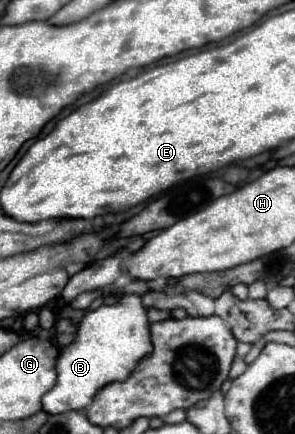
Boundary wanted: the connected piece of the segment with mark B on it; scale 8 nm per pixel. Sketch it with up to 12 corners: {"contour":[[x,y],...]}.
{"contour":[[141,298],[85,312],[47,414],[83,410],[151,350]]}

